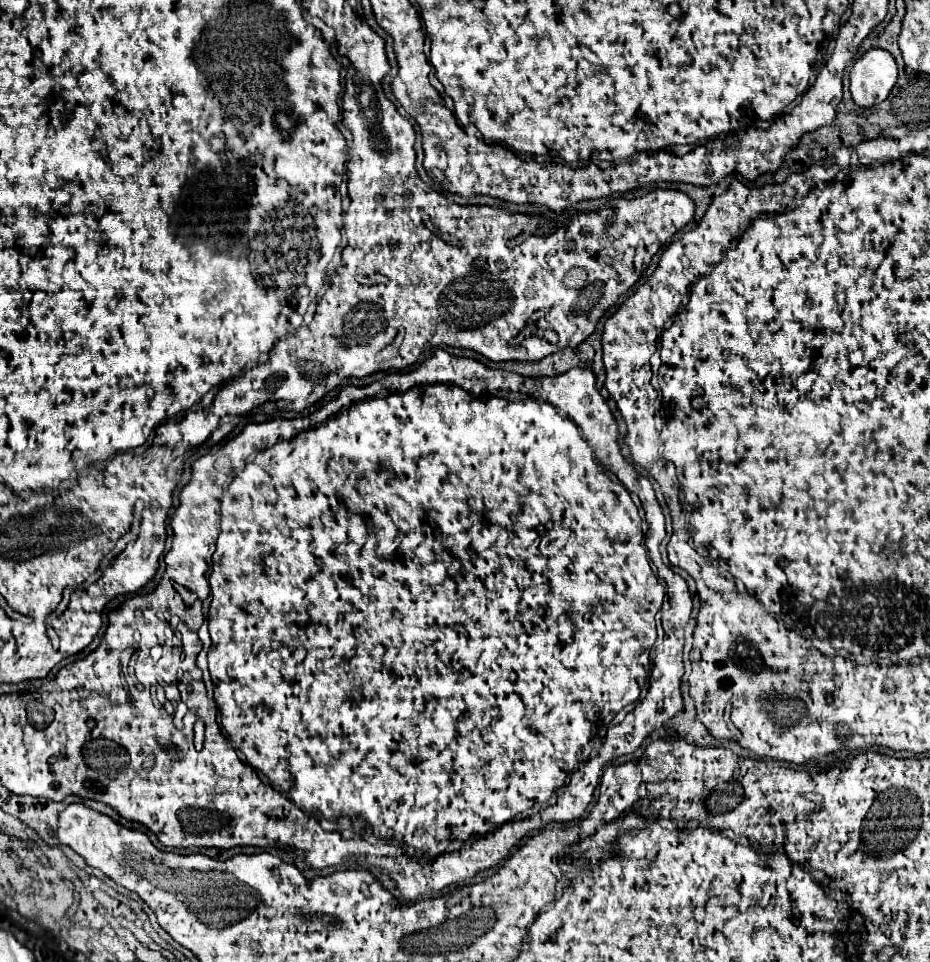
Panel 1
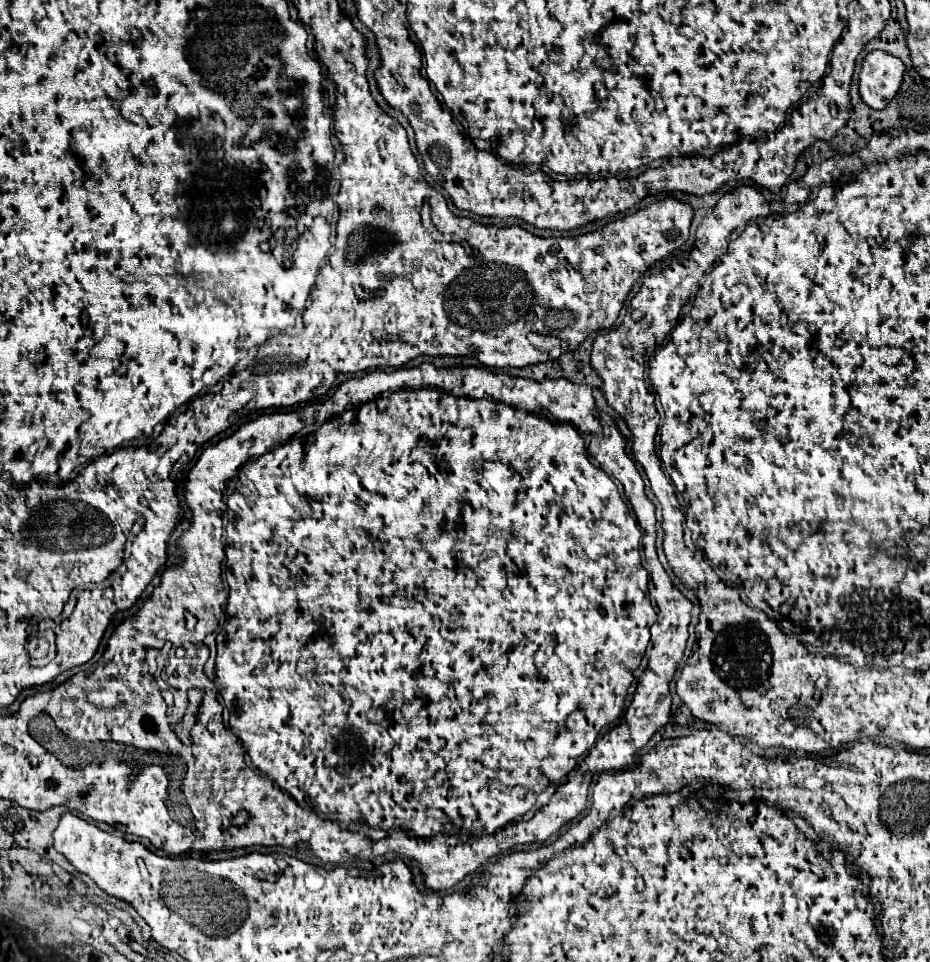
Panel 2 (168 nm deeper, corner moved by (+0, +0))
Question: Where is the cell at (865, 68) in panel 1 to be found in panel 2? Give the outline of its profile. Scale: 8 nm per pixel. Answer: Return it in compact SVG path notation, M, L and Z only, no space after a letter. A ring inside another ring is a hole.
M871 51L859 73L859 95L871 109L883 109L897 93L905 65L895 55Z

